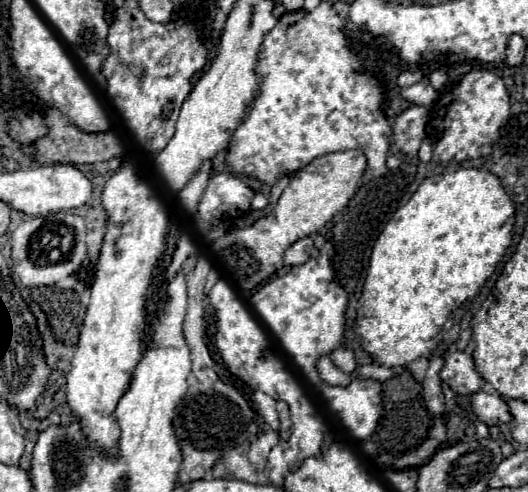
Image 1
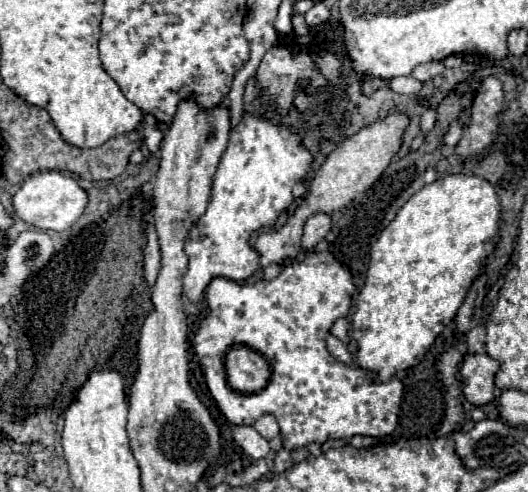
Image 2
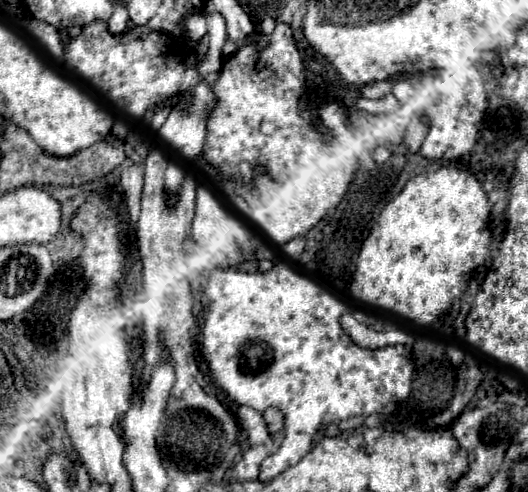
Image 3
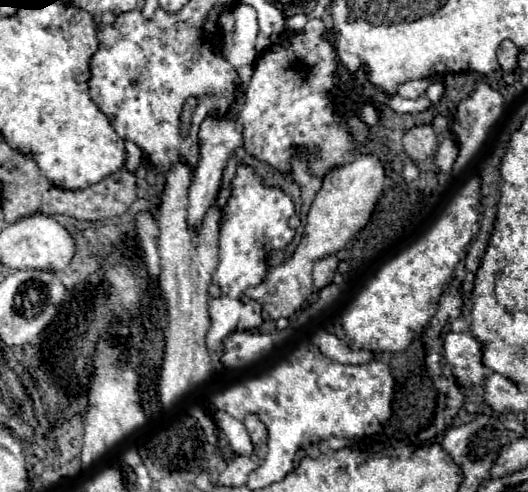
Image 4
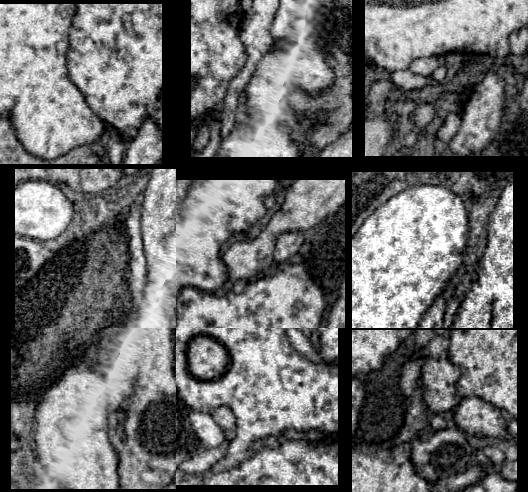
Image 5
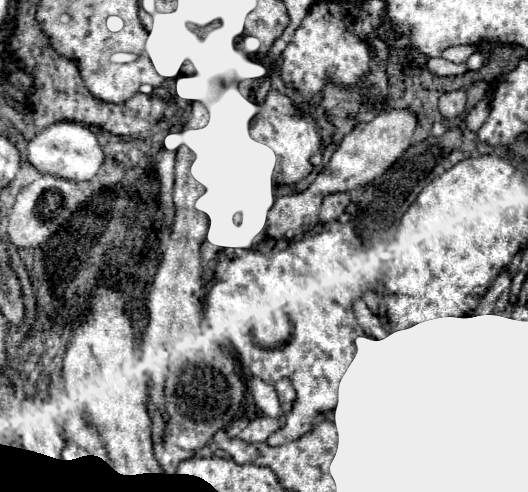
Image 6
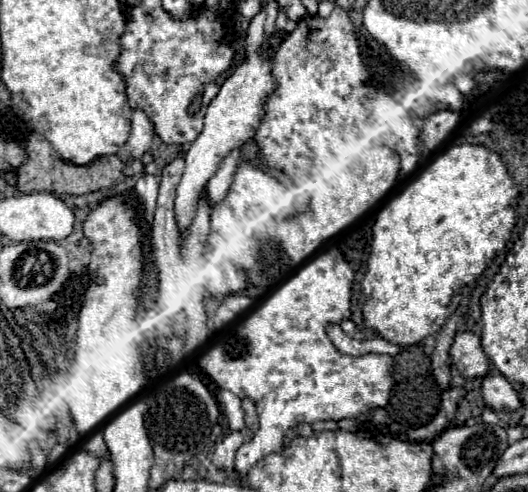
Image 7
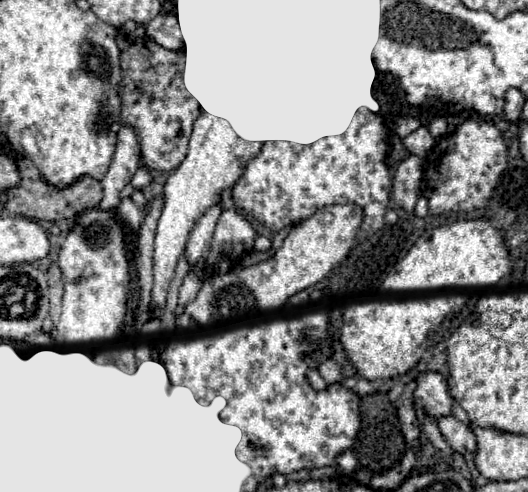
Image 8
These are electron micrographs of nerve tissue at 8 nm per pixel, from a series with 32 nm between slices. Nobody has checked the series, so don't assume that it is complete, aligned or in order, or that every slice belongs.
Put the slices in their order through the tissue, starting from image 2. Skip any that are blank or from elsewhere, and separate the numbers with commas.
2, 5, 6, 4, 3, 7, 1, 8

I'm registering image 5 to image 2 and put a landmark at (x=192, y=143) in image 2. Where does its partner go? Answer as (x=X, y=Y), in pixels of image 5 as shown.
(x=154, y=157)

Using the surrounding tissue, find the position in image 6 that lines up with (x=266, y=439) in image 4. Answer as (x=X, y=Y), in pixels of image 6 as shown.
(x=290, y=401)

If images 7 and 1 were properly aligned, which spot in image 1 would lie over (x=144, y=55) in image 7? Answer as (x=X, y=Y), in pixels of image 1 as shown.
(x=123, y=55)

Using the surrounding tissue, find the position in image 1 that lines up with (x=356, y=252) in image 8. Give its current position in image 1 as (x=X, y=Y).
(x=357, y=197)

